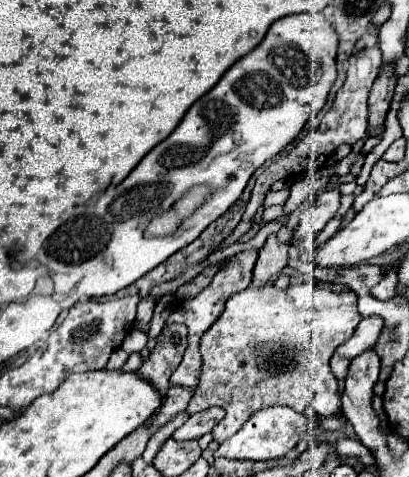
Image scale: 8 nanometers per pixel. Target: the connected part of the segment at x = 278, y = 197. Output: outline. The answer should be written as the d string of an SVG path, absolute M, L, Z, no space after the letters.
M283 189L283 191L269 191L265 201L263 201L263 207L267 208L269 205L275 205L275 203L285 203L289 197L289 189Z

